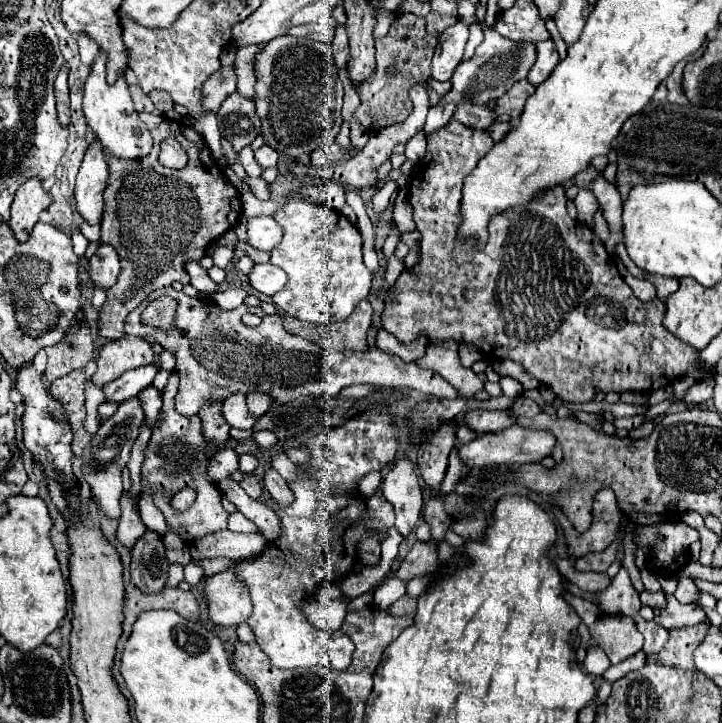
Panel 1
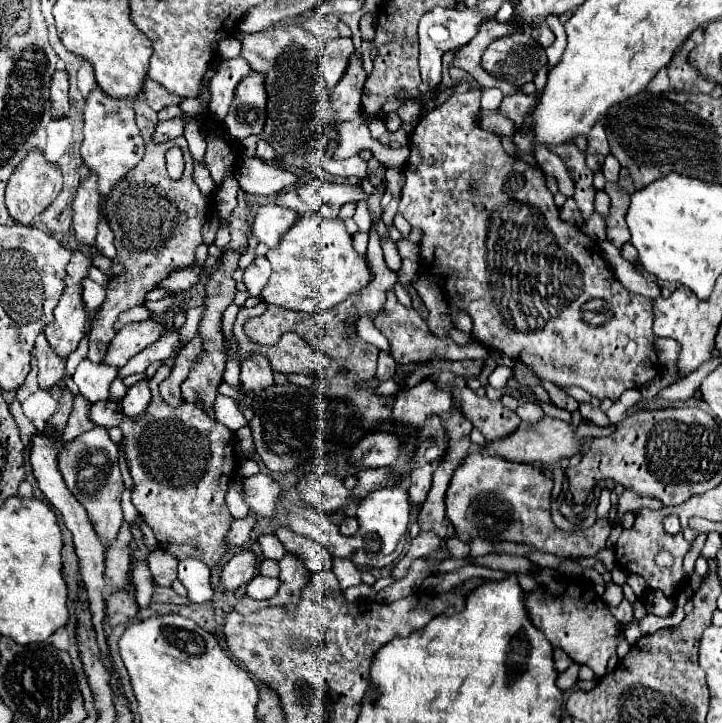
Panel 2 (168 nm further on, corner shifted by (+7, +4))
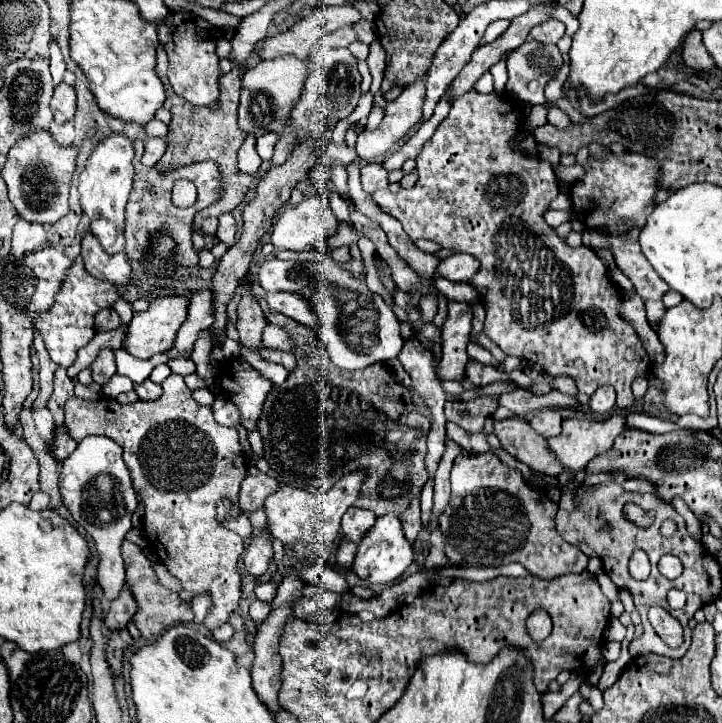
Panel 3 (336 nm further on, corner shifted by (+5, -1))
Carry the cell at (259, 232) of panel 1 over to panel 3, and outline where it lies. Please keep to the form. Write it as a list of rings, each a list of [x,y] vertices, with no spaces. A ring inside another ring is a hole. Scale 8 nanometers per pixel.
[[[306,196],[296,208],[286,208],[272,226],[270,242],[276,250],[310,250],[324,244],[324,240],[332,238],[338,230],[340,222],[330,208],[330,202],[322,196]]]

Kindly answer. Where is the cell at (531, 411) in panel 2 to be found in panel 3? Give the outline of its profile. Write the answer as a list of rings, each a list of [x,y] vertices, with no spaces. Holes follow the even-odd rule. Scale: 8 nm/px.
[[[540,410],[540,414],[530,420],[530,426],[544,438],[554,438],[562,432],[562,420],[558,410]]]

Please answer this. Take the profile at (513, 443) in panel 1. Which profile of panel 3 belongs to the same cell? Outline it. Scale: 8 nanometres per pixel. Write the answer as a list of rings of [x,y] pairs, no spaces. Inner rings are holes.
[[[612,414],[610,418],[598,422],[598,420],[588,420],[588,418],[568,418],[562,424],[562,434],[556,438],[550,438],[550,450],[556,454],[556,458],[572,472],[582,470],[594,456],[604,454],[612,448],[614,438],[626,430],[626,416],[624,414]]]

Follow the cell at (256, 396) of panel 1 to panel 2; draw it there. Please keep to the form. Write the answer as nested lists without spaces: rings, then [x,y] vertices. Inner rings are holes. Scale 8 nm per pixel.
[[[252,355],[250,359],[242,361],[240,383],[246,393],[258,393],[274,383],[274,371],[264,355]]]

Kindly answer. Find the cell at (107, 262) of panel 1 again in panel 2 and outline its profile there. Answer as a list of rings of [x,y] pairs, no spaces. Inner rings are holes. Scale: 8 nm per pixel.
[[[98,85],[88,93],[84,103],[84,141],[80,147],[80,155],[86,167],[98,175],[98,189],[102,193],[102,219],[100,219],[102,223],[98,225],[98,237],[94,247],[104,257],[114,259],[116,257],[116,249],[112,243],[114,235],[104,217],[104,201],[112,185],[144,157],[144,139],[140,137],[138,125],[134,121],[134,109],[130,107],[128,99],[112,99],[110,95],[104,95],[104,91],[100,91]]]

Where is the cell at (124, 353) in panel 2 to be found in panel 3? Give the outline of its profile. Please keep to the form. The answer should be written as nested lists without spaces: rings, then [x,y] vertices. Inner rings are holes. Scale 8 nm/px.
[[[158,296],[146,312],[134,314],[130,322],[130,332],[126,336],[126,344],[122,348],[140,360],[148,360],[154,354],[168,352],[174,344],[178,328],[184,324],[188,316],[188,304],[190,304],[188,296]]]

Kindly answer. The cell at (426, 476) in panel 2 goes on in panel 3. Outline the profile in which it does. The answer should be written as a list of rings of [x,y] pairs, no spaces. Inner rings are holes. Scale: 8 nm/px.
[[[414,500],[410,504],[410,508],[404,514],[400,514],[400,520],[402,520],[402,530],[404,530],[406,540],[414,546],[418,532],[422,528],[422,524],[420,524],[420,500]]]

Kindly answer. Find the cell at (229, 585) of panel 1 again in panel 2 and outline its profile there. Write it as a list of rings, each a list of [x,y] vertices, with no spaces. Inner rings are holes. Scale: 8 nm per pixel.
[[[240,551],[234,557],[230,557],[230,561],[224,565],[222,573],[220,573],[220,585],[230,591],[236,593],[240,587],[248,585],[256,575],[256,555],[250,551]]]

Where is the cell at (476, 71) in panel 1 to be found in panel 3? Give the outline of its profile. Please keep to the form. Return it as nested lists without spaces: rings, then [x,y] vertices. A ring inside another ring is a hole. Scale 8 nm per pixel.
[[[528,40],[518,50],[508,54],[506,64],[508,64],[506,92],[510,96],[514,96],[516,100],[526,102],[526,104],[542,104],[544,106],[546,104],[544,88],[558,74],[558,68],[562,68],[564,60],[562,60],[562,54],[560,54],[556,44],[542,44],[536,40]]]

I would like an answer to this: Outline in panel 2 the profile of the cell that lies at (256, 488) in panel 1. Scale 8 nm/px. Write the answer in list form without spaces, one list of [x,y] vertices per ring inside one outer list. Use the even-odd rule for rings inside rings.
[[[252,475],[244,479],[244,501],[250,505],[250,509],[262,517],[268,517],[274,513],[276,501],[278,501],[280,487],[276,481],[272,481],[268,475]]]

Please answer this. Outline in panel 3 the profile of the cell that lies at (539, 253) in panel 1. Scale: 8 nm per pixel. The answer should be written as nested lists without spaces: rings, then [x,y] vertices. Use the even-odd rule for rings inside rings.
[[[476,90],[460,96],[458,100],[454,100],[452,108],[450,108],[450,114],[442,120],[442,124],[438,126],[438,130],[434,132],[434,136],[430,138],[430,142],[424,144],[420,156],[416,158],[416,168],[418,168],[418,182],[414,188],[410,190],[398,190],[398,192],[390,192],[390,190],[378,190],[372,194],[374,202],[390,216],[394,216],[404,232],[412,238],[412,240],[420,240],[420,238],[426,238],[426,240],[432,240],[432,242],[438,242],[442,248],[454,248],[456,252],[466,252],[466,254],[472,254],[474,258],[480,260],[480,270],[478,274],[472,278],[472,286],[484,296],[484,308],[486,308],[486,328],[484,332],[490,336],[490,340],[494,340],[500,350],[508,356],[520,356],[532,364],[538,364],[542,370],[546,370],[550,376],[560,376],[560,374],[566,374],[566,376],[572,376],[576,380],[576,386],[580,392],[592,396],[596,392],[596,388],[600,386],[606,386],[606,384],[612,384],[612,388],[616,390],[618,398],[616,398],[616,406],[618,408],[628,408],[632,406],[634,402],[634,394],[630,390],[630,384],[634,378],[644,378],[646,376],[646,370],[650,366],[650,358],[642,346],[642,340],[638,338],[638,334],[634,332],[634,328],[620,318],[618,314],[618,308],[620,308],[620,300],[616,296],[618,292],[618,286],[610,280],[608,276],[608,270],[606,266],[602,264],[602,260],[586,246],[578,246],[578,248],[570,248],[564,244],[562,238],[556,236],[556,232],[546,226],[542,214],[548,210],[550,202],[558,196],[558,180],[556,180],[556,174],[552,170],[552,166],[542,160],[540,156],[534,156],[530,152],[522,152],[520,148],[512,146],[510,140],[514,140],[520,132],[524,132],[522,128],[522,120],[524,120],[524,112],[518,110],[522,106],[518,106],[520,102],[514,100],[512,96],[508,94],[480,94]]]

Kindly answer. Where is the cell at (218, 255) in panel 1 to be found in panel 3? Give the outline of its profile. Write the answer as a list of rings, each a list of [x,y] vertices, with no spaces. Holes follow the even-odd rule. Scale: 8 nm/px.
[[[222,214],[220,216],[220,224],[218,224],[218,232],[216,232],[218,240],[226,242],[226,244],[234,244],[234,236],[236,236],[236,222],[232,214]]]

